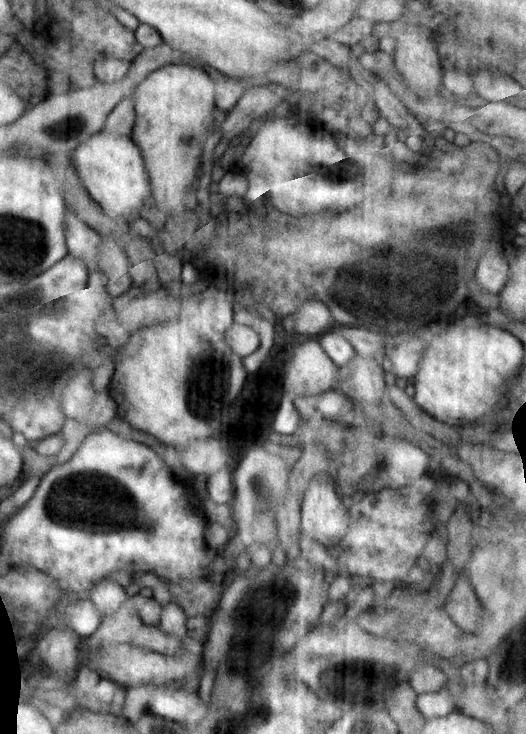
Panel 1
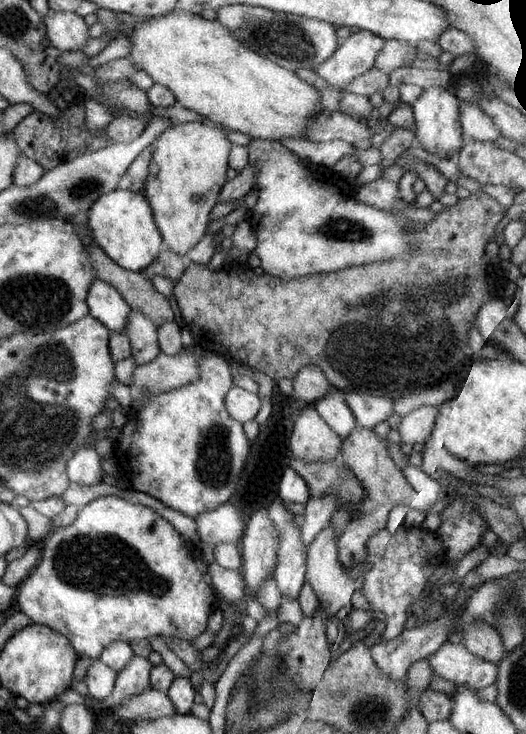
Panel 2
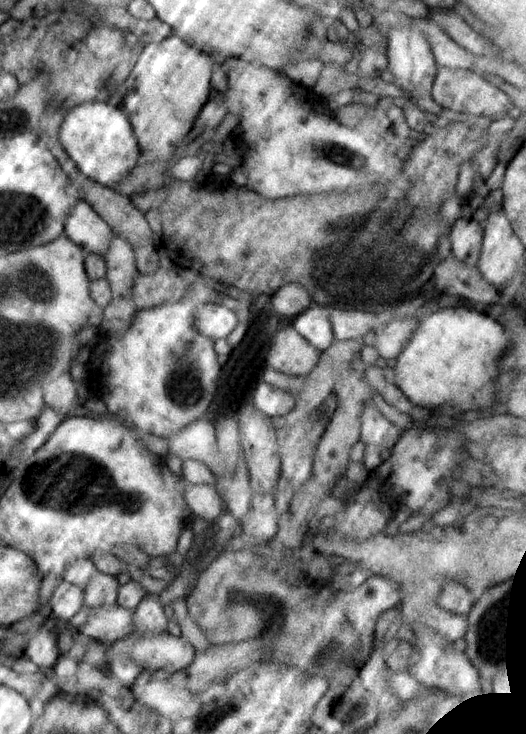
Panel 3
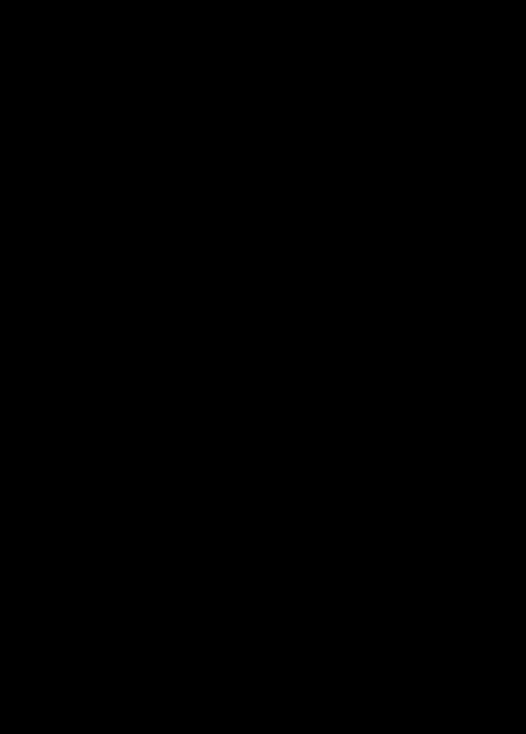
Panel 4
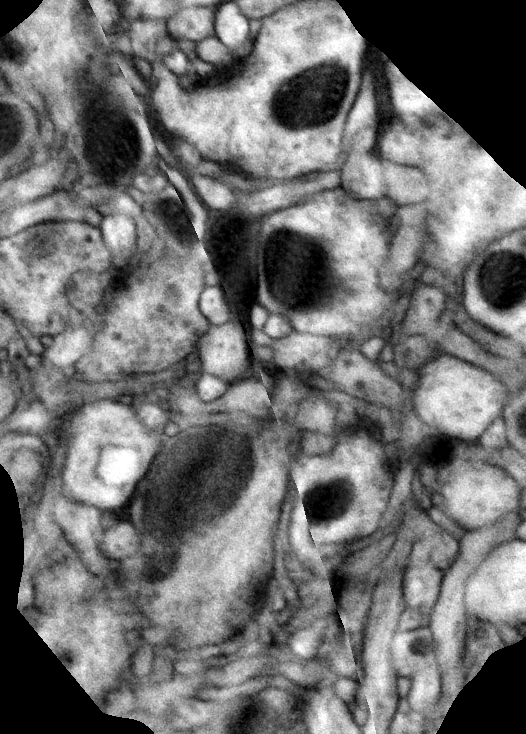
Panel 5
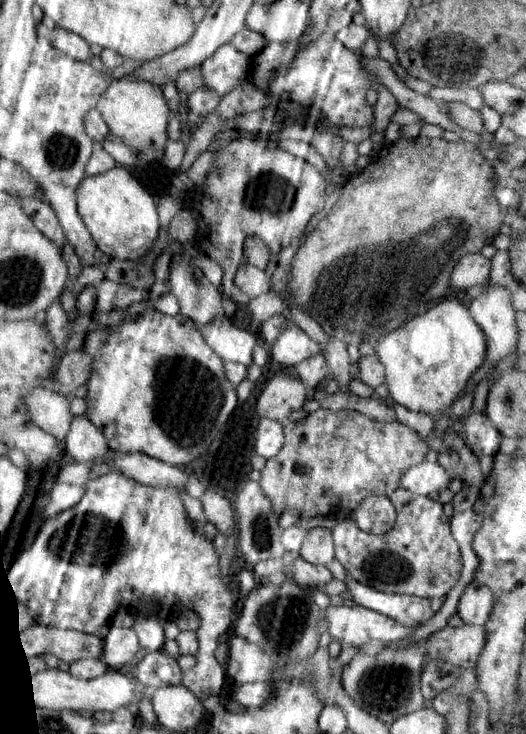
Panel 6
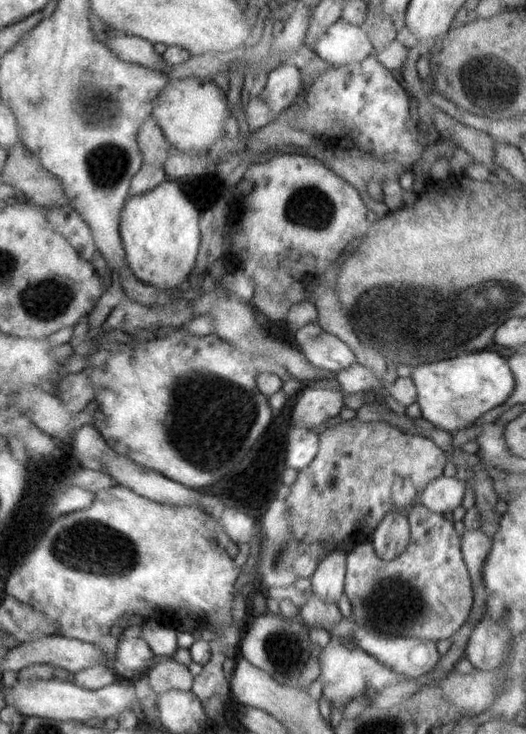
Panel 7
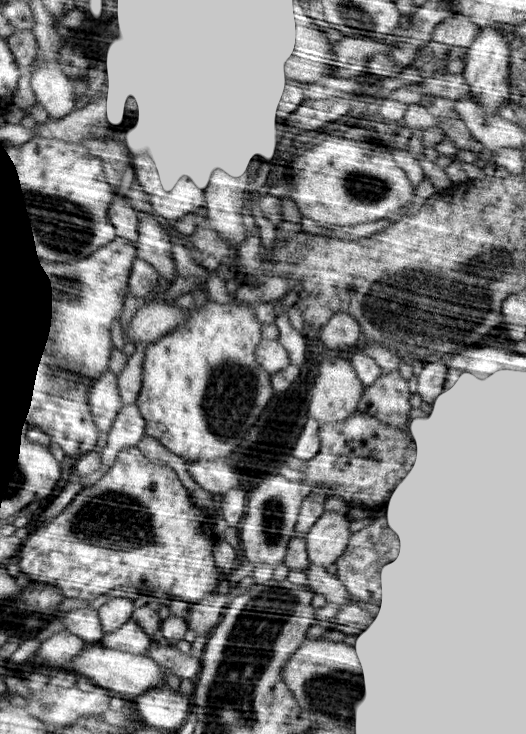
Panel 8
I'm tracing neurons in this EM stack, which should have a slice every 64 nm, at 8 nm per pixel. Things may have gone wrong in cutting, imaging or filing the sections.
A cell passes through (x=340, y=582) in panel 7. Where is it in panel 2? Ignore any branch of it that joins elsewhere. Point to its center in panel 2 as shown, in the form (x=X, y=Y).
(x=333, y=587)

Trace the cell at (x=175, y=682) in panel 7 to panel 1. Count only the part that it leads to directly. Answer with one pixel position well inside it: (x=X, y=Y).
(x=123, y=627)

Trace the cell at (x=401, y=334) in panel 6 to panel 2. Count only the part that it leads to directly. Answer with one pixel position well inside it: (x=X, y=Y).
(x=491, y=407)

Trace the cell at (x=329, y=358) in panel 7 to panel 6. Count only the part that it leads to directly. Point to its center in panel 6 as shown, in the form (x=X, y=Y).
(x=292, y=348)

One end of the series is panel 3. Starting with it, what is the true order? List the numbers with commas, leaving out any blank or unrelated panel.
3, 2, 1, 8, 5, 6, 7

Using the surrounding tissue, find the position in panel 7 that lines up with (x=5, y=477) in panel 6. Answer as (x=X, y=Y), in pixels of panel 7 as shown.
(x=5, y=474)

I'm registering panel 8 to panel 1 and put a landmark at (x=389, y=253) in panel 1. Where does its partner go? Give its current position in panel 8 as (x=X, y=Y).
(x=421, y=275)

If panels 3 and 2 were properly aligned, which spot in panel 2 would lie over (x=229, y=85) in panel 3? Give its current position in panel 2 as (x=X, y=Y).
(x=247, y=167)

